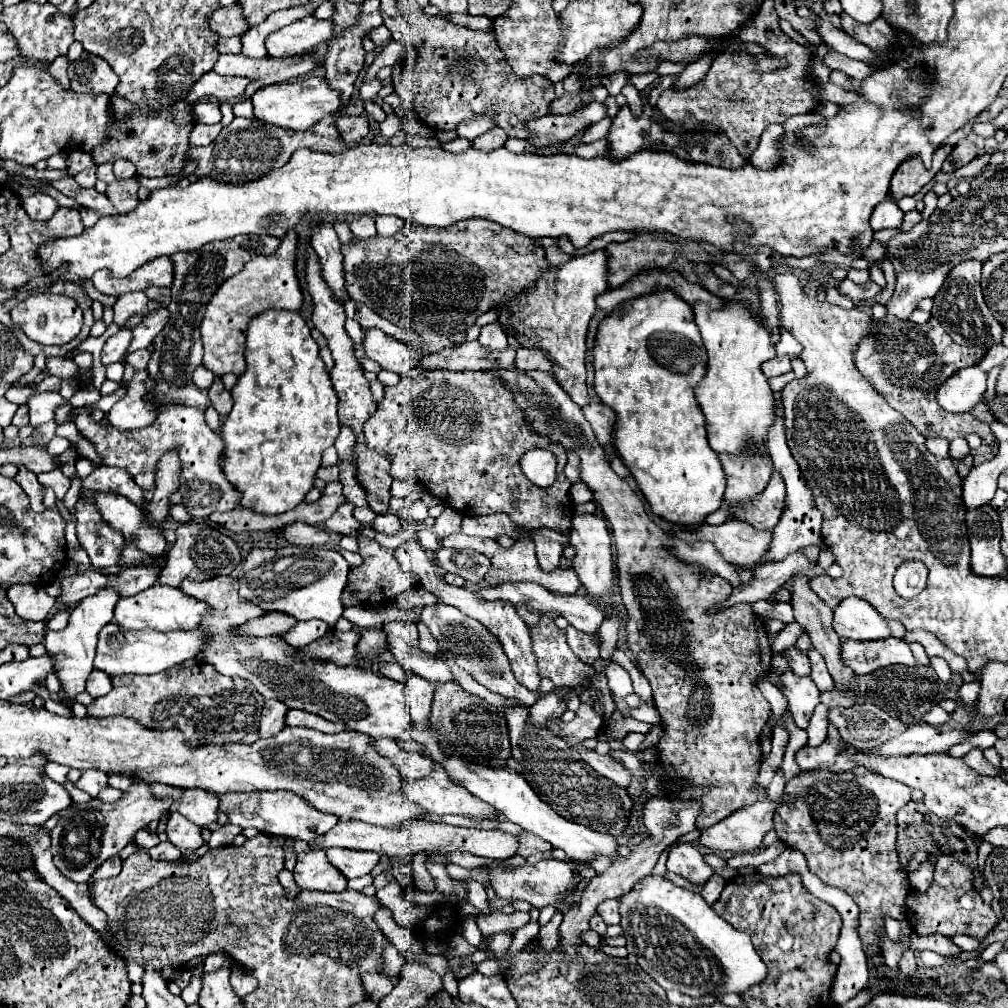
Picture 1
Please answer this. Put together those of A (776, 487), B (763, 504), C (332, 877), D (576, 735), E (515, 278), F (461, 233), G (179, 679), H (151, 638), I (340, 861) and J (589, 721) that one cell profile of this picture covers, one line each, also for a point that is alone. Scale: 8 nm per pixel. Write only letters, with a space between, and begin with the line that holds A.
A B
C
D J
E F
G
H
I

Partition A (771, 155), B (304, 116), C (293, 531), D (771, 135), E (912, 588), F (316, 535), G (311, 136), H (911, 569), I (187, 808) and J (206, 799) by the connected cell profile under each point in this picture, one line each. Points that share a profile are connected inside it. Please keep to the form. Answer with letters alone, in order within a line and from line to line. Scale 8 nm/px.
A D
B
C F
E H
G
I J

